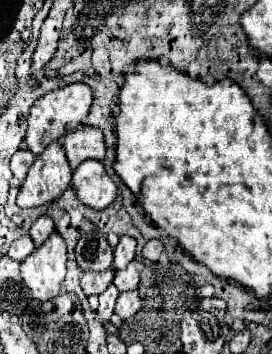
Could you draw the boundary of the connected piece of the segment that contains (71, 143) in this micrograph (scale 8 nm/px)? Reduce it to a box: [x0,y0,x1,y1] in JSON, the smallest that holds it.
[59,126,105,170]

